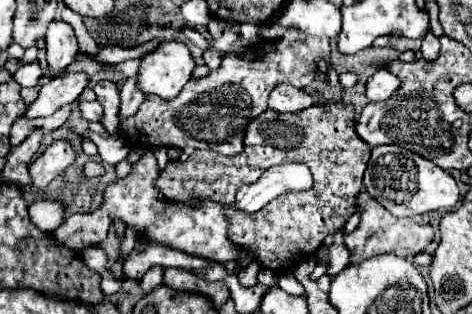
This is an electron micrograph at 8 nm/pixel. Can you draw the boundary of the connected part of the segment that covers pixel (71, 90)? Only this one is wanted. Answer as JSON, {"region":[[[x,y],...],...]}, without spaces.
{"region":[[[64,74],[52,78],[46,86],[40,88],[38,98],[26,106],[26,118],[42,118],[54,114],[60,106],[74,102],[88,84],[86,74]]]}

